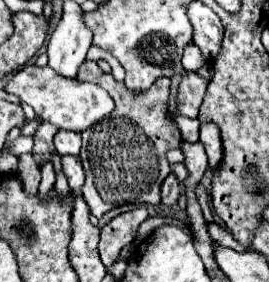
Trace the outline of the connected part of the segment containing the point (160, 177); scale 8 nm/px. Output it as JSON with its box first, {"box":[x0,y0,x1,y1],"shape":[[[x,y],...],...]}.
{"box":[80,61,182,219],"shape":[[[84,61],[80,65],[80,81],[90,81],[100,85],[110,93],[116,107],[114,111],[94,123],[82,133],[80,159],[86,173],[86,183],[82,185],[82,197],[90,207],[90,213],[100,219],[106,211],[124,203],[160,203],[160,185],[170,173],[166,151],[182,145],[182,133],[168,111],[170,79],[158,79],[148,91],[132,93],[104,73],[94,61]]]}

